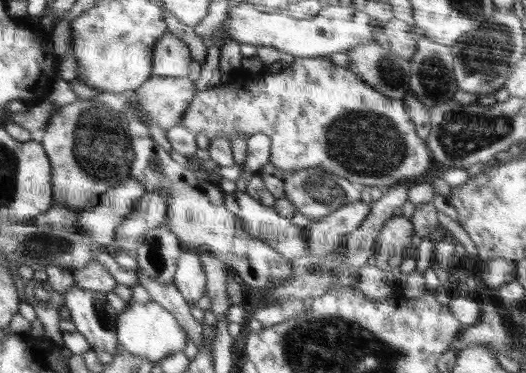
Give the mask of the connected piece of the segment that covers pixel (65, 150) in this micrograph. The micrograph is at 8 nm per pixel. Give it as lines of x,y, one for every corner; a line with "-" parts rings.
97,98
77,99
72,104
66,104
58,109
56,116
39,136
51,161
54,202
62,203
69,211
75,213
87,211
100,202
99,196
103,192
110,191
130,176
134,155
133,139
128,133
128,126
121,113
113,111

